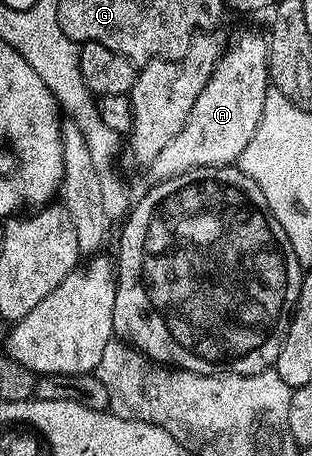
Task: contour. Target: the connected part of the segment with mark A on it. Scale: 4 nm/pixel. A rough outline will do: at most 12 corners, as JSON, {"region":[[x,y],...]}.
{"region":[[265,33],[229,39],[151,183],[233,166],[260,124]]}

